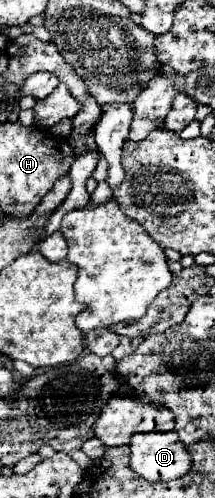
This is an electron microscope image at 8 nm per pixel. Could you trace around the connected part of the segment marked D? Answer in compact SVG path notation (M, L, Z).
M176 431L136 433L130 437L130 465L146 481L172 481L188 473L190 455Z

